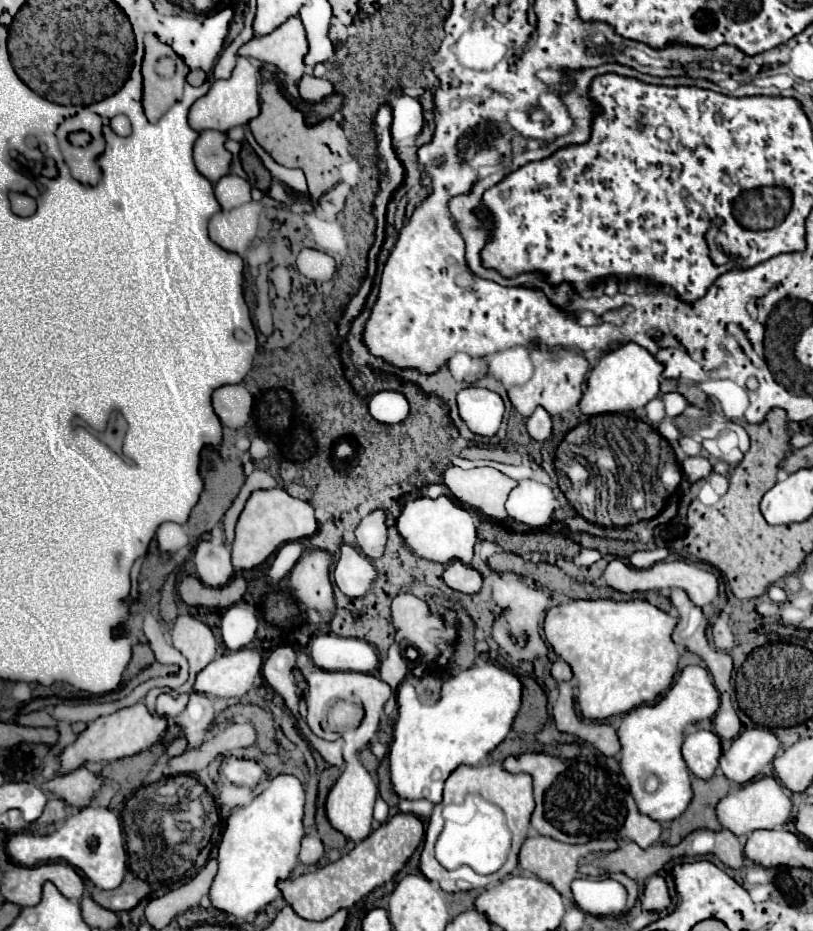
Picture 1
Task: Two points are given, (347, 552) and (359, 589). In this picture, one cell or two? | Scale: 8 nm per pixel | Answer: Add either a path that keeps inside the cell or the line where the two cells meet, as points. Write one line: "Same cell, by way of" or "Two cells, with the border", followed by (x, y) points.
Same cell, by way of (355, 571)

